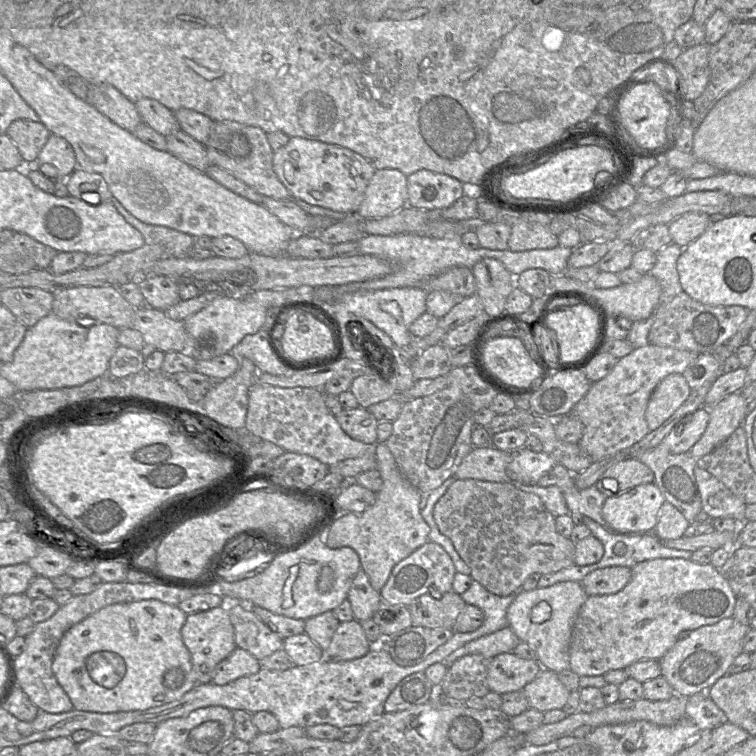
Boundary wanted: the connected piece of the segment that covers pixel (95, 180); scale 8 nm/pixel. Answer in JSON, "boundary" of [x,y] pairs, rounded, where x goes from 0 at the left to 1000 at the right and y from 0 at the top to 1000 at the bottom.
{"boundary":[[[101,224],[91,233],[90,255],[119,272],[130,272],[148,263],[143,243],[134,231],[107,224]]]}

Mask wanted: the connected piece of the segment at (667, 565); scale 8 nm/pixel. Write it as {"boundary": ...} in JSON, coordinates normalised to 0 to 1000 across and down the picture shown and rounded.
{"boundary":[[[868,738],[835,751],[835,766],[819,783],[778,788],[770,800],[755,840],[754,886],[769,894],[799,893],[807,886],[827,885],[849,873],[873,873],[902,841],[902,836],[946,825],[970,815],[975,788],[948,751],[903,738]]]}

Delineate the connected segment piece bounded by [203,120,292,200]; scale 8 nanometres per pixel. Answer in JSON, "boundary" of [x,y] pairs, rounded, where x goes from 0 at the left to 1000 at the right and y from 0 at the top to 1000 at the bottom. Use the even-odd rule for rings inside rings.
{"boundary":[[[288,160],[283,163],[272,190],[278,218],[287,218],[337,250],[348,259],[380,265],[386,263],[382,251],[369,238],[361,224],[361,202],[358,192],[345,169],[319,164],[311,160]]]}

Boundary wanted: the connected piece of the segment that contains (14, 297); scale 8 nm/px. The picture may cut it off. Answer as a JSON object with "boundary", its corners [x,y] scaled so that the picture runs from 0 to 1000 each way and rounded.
{"boundary":[[[20,380],[1,384],[1,402],[36,434],[69,414],[71,392],[46,380]]]}

